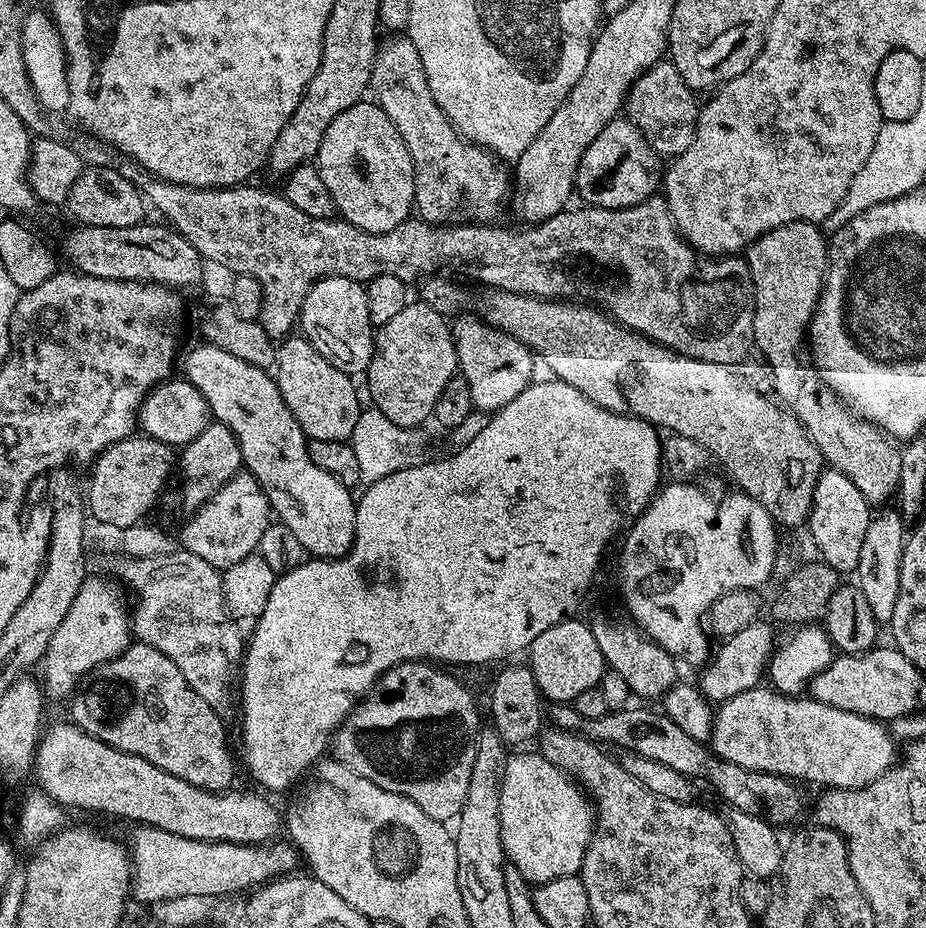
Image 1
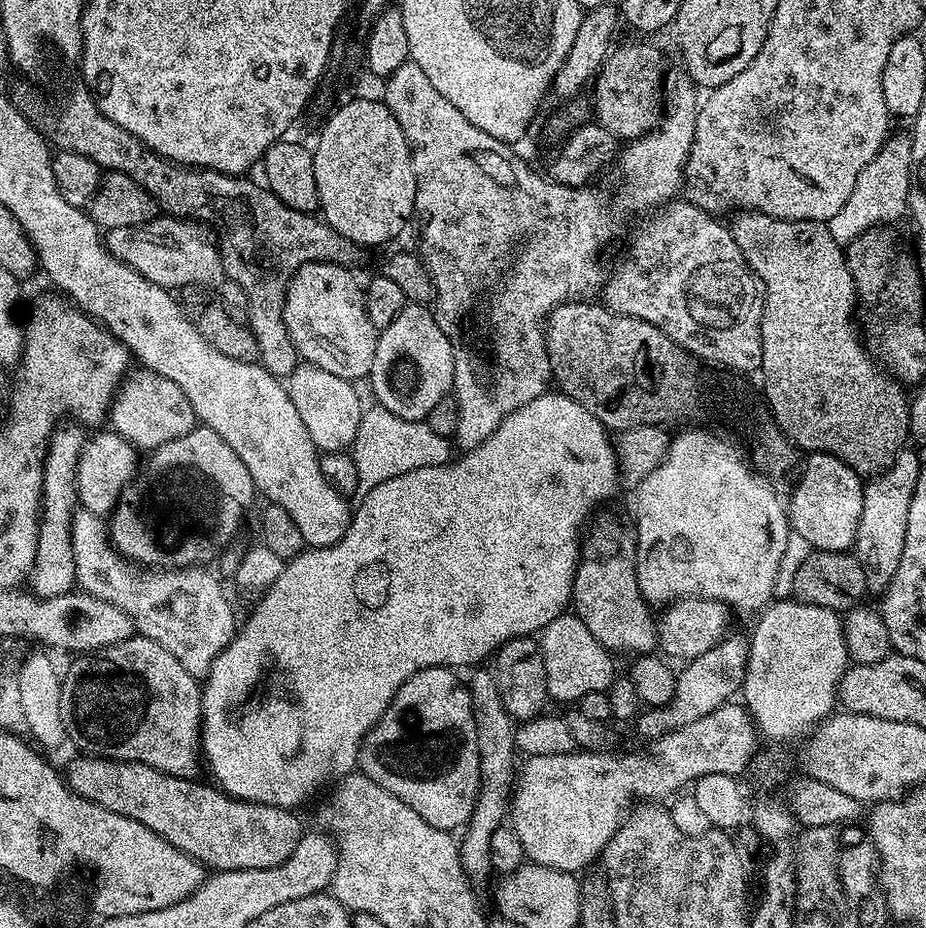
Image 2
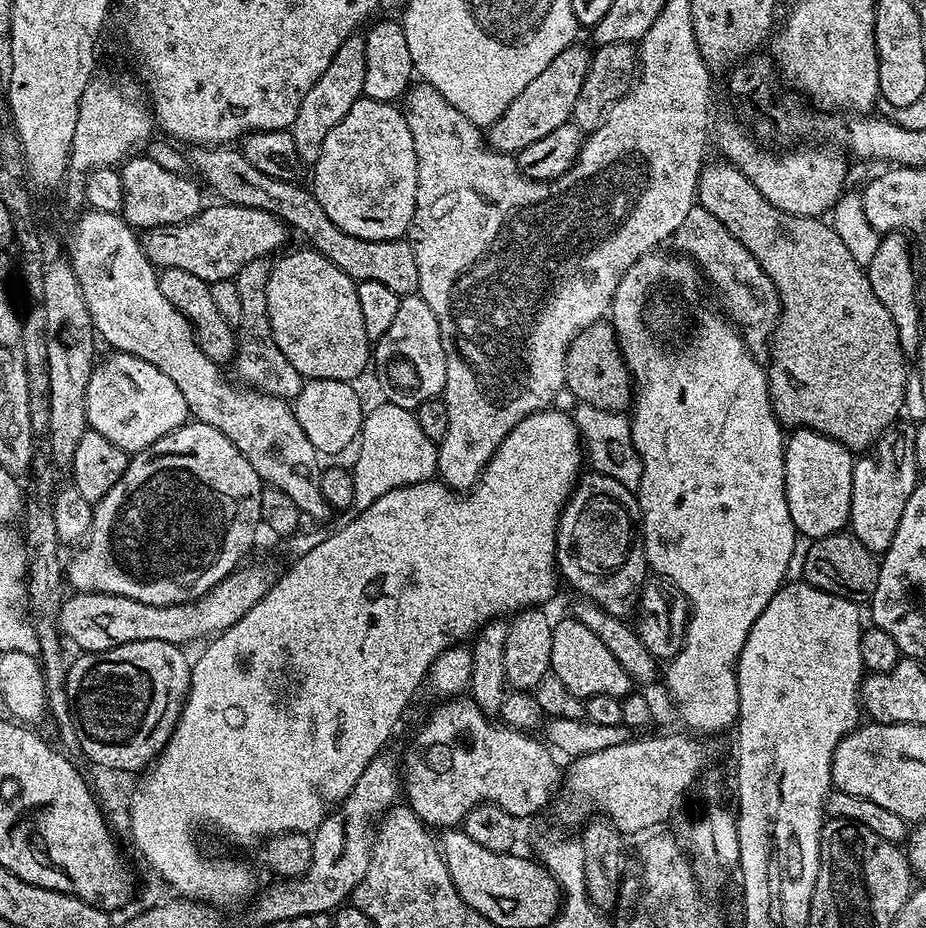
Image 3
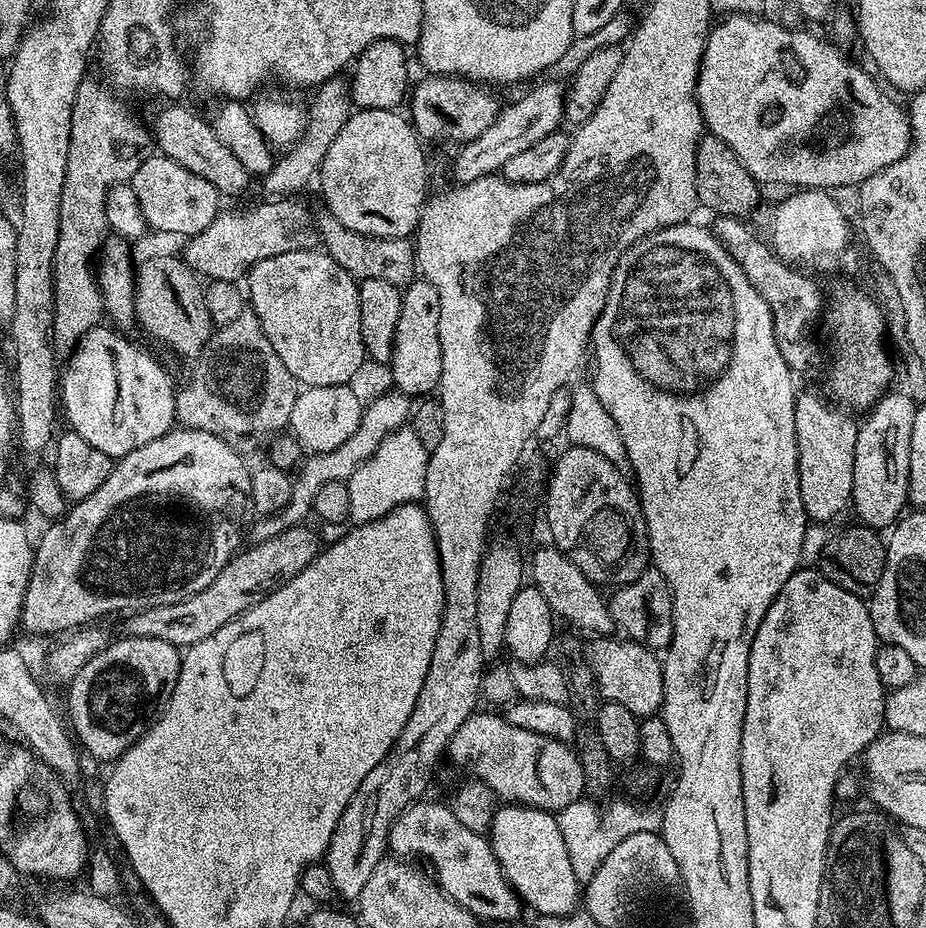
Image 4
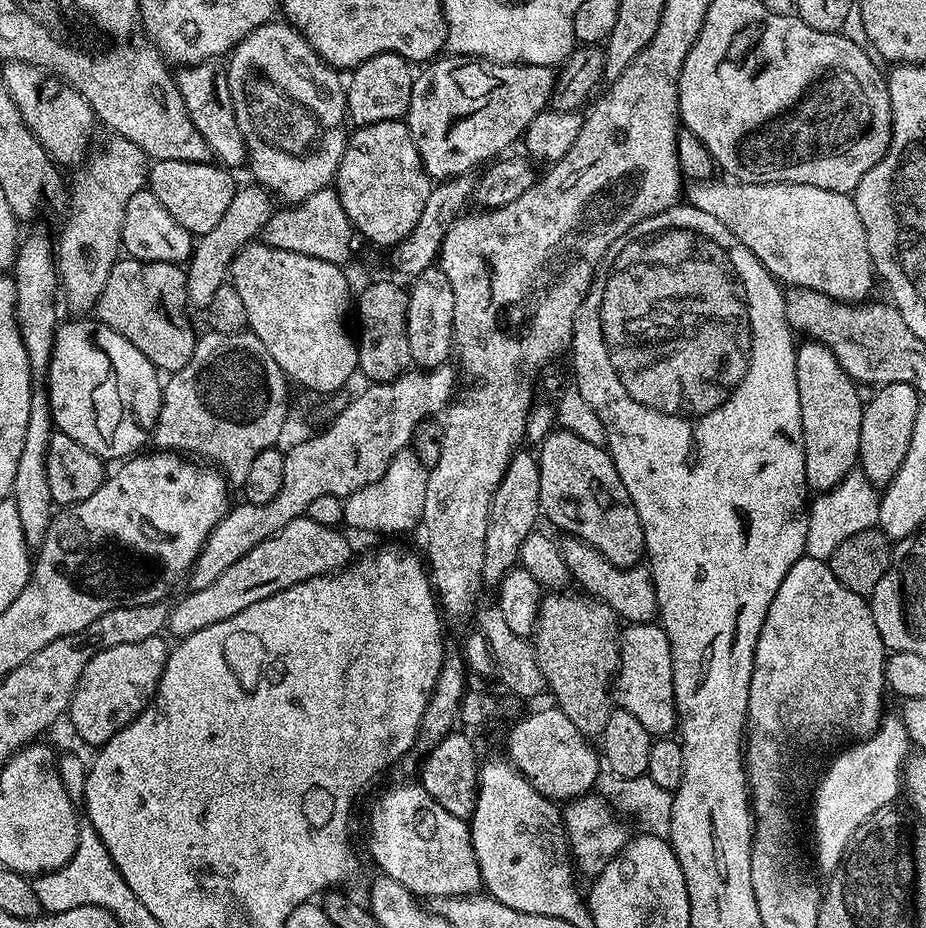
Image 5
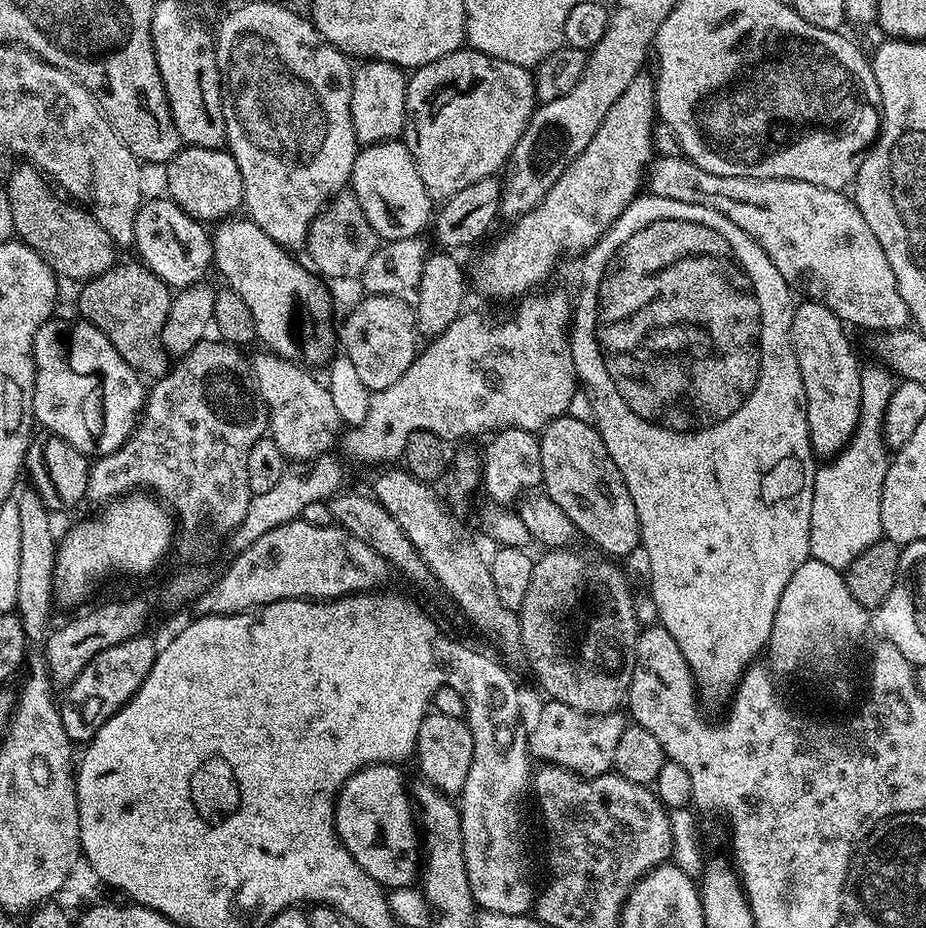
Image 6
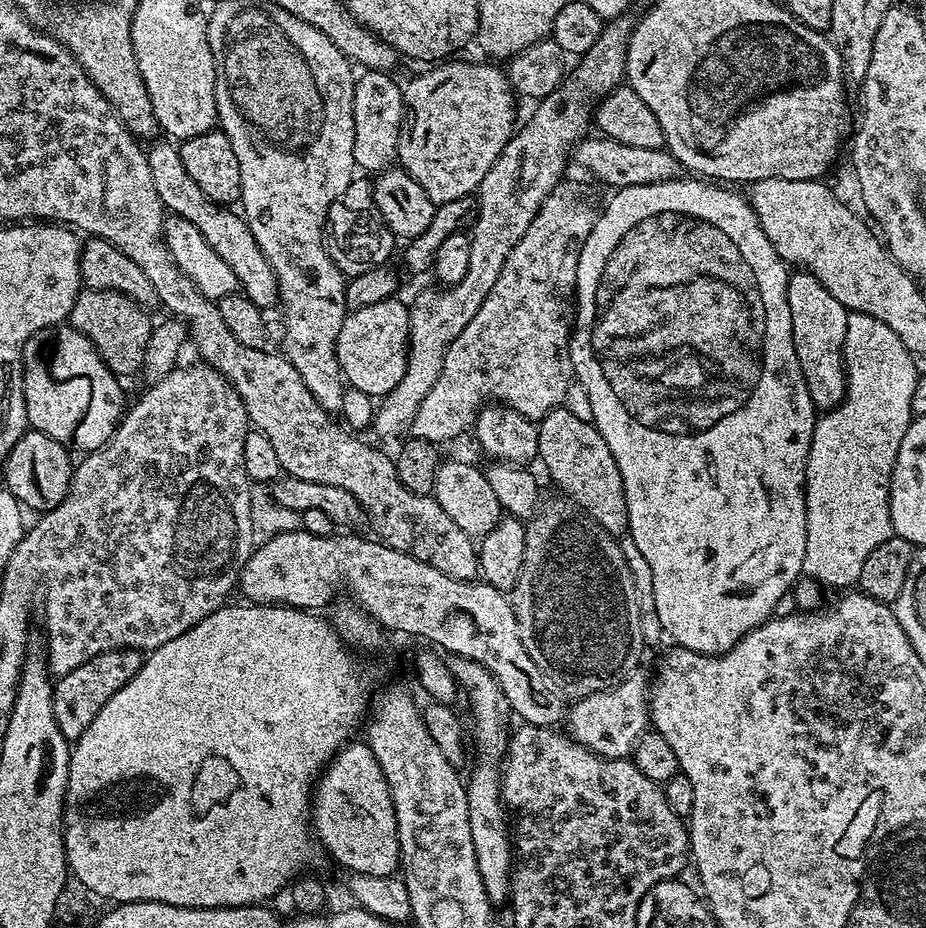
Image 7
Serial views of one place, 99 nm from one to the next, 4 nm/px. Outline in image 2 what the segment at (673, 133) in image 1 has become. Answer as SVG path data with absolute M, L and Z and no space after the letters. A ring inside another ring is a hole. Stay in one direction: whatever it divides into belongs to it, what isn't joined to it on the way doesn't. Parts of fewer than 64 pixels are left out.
M624 44L621 46L613 47L612 51L608 53L608 57L604 59L604 64L600 68L600 71L596 73L594 77L594 87L591 89L592 96L596 99L596 108L594 104L594 120L600 127L605 128L610 135L616 137L620 142L631 142L637 140L639 136L645 136L647 132L653 131L656 125L660 123L662 119L662 101L664 98L664 77L666 75L666 68L660 65L660 52L652 44Z

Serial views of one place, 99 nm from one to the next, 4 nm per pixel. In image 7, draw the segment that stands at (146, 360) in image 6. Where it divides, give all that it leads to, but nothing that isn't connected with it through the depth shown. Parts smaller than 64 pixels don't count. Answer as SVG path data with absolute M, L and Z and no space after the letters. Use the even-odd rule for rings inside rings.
M84 288L76 296L74 306L70 310L67 323L86 337L98 350L102 362L117 378L132 376L144 367L146 342L154 327L148 321L149 313L130 298L118 294L114 290L94 290Z

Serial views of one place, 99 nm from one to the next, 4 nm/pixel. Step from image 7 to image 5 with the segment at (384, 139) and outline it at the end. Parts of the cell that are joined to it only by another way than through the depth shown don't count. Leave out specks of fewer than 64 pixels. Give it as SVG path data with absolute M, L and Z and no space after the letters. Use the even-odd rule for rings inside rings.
M383 52L356 68L346 80L346 116L353 125L363 126L407 117L414 79L413 65L393 52Z

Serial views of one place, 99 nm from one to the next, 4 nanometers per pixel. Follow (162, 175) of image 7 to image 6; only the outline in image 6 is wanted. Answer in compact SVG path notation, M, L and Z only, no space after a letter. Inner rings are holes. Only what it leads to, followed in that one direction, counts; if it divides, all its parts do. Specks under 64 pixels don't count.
M227 218L219 221L215 225L214 231L211 233L212 237L212 259L214 261L215 271L220 271L224 275L223 283L227 287L232 288L238 293L242 299L245 300L246 306L250 306L250 314L254 314L254 326L256 327L256 340L259 341L267 351L274 352L278 356L283 356L285 360L295 360L304 366L313 366L312 364L324 364L332 355L337 355L338 352L338 332L334 327L332 328L332 296L328 293L329 285L325 283L323 279L315 271L303 268L298 261L295 260L295 255L289 254L289 251L285 249L278 242L274 242L274 238L270 238L270 234L266 234L263 230L256 225L255 222L247 218Z

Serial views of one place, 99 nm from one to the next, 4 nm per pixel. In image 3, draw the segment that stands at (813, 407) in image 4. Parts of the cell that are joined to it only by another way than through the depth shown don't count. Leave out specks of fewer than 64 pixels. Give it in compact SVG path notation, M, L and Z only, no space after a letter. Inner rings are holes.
M797 428L787 437L784 445L784 485L786 486L786 506L790 506L790 518L794 522L797 533L808 537L809 541L821 540L827 536L832 536L836 532L843 532L850 524L850 486L852 485L852 466L854 463L854 453L846 446L842 446L834 438L830 438L821 432L815 432L809 428Z

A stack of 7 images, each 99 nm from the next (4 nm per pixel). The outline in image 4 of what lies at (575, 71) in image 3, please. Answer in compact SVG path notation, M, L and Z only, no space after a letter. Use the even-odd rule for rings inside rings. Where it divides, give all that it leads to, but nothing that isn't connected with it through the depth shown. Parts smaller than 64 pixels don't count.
M548 78L545 84L538 84L525 96L506 104L496 120L478 134L471 142L463 145L452 164L452 176L457 185L473 184L478 178L499 173L509 158L514 158L521 150L534 146L546 134L557 131L564 120L565 85L559 79Z

